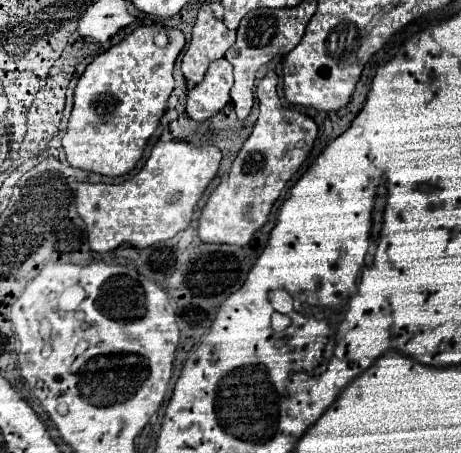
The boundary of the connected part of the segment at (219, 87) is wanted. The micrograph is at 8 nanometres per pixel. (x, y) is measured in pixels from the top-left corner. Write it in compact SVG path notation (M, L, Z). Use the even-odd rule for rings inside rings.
M226 59L214 61L204 79L188 91L188 117L194 121L204 121L216 115L230 101L232 83L232 65Z

